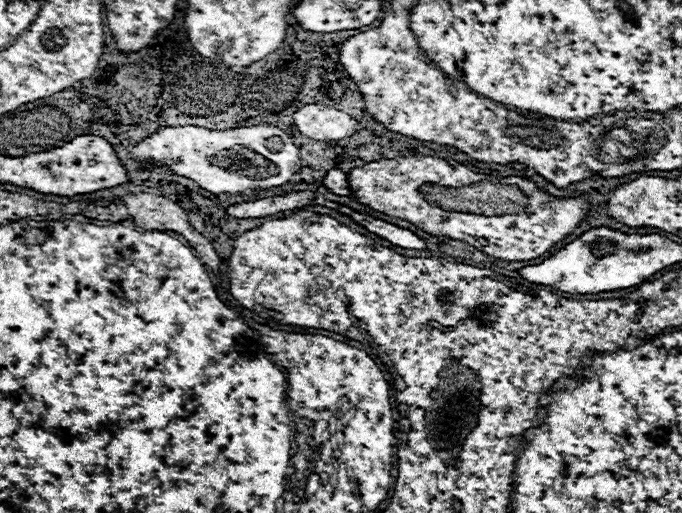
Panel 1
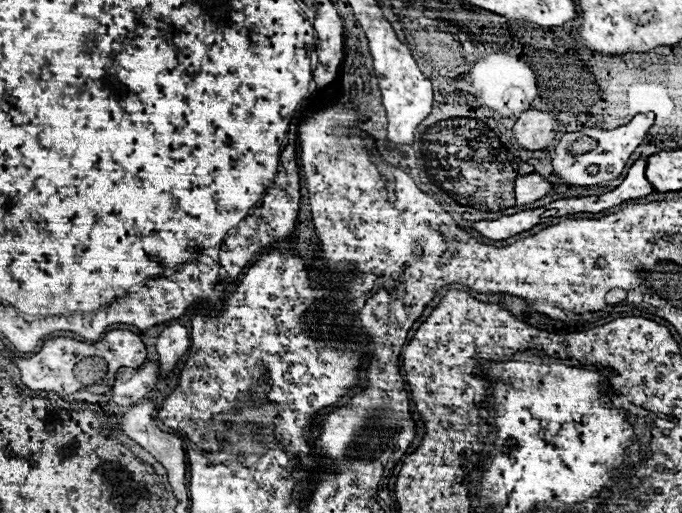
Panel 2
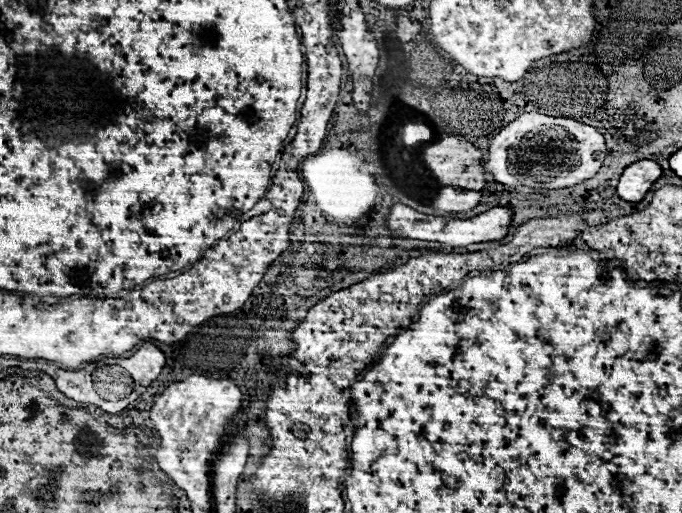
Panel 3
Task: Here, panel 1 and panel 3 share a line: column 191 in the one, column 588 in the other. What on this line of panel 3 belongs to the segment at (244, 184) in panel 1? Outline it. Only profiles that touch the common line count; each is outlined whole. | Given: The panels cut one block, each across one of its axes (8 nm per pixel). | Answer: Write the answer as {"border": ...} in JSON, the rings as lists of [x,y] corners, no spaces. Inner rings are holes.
{"border":[[[524,112],[492,138],[484,168],[496,182],[512,188],[522,184],[530,188],[568,188],[596,176],[604,158],[604,136],[596,128],[572,118]]]}

